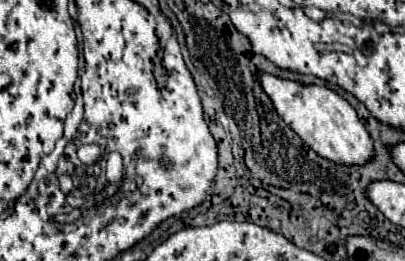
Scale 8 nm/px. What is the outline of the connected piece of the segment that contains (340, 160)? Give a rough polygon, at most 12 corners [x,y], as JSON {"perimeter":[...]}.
{"perimeter":[[259,81],[283,121],[321,157],[365,165],[373,139],[335,91]]}

